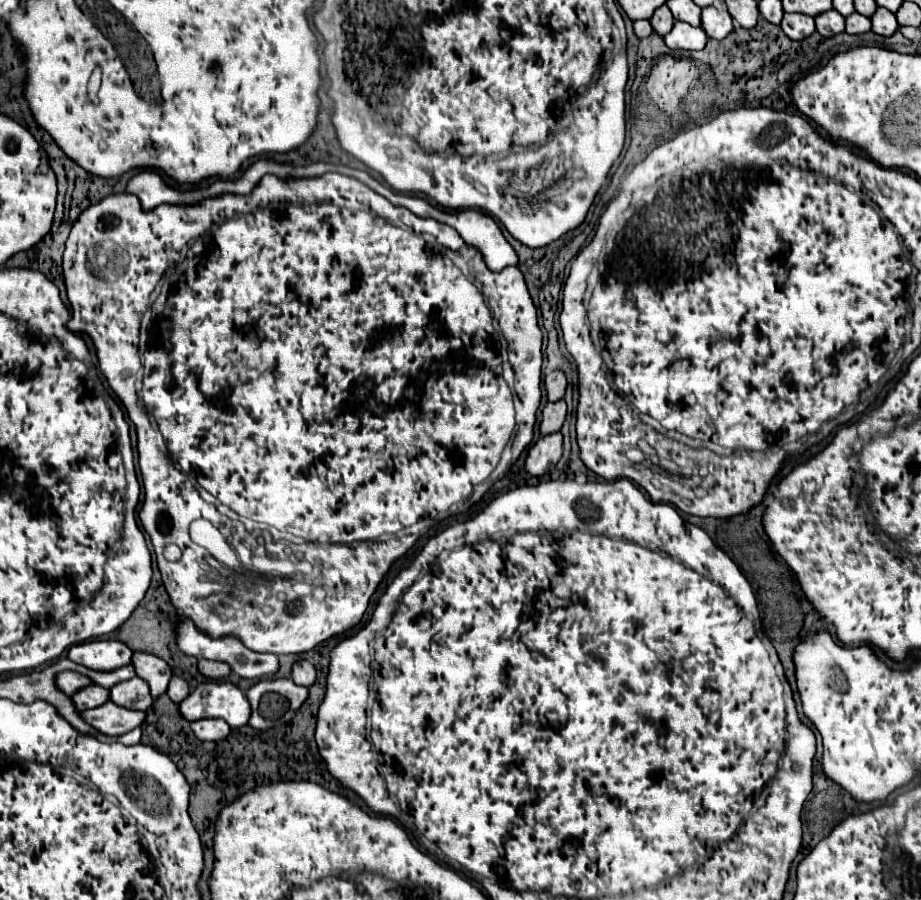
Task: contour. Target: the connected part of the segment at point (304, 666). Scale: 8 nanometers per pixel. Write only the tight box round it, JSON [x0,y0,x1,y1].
[292,660,316,686]

